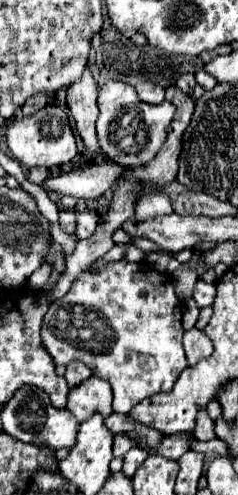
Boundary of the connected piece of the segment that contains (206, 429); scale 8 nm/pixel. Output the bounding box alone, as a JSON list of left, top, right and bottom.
[195,413,217,441]

